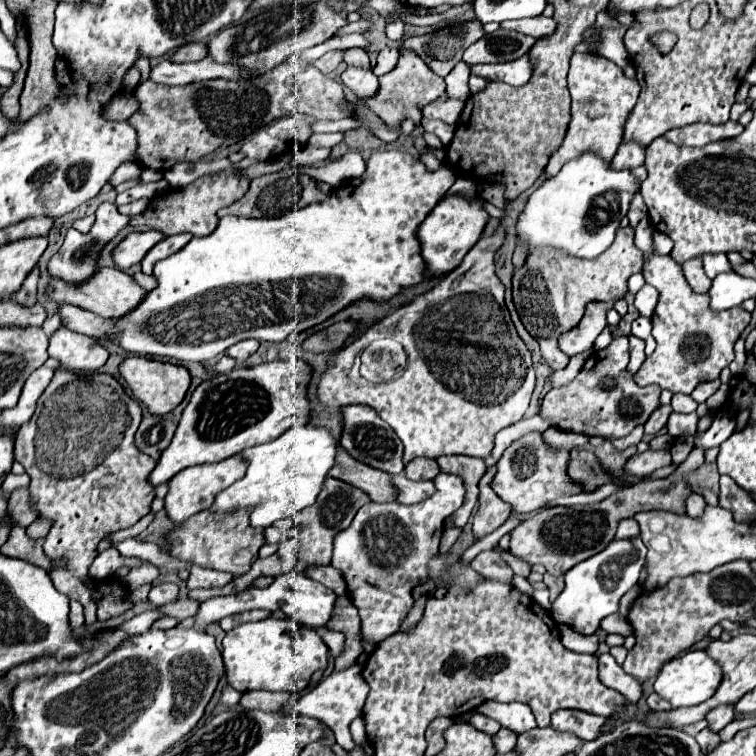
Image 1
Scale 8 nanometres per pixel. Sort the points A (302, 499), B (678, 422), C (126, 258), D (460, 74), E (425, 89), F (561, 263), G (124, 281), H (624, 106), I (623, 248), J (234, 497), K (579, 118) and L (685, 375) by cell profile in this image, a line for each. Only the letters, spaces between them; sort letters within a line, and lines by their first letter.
A J
B
C
D
E
F I
G
H K
L

